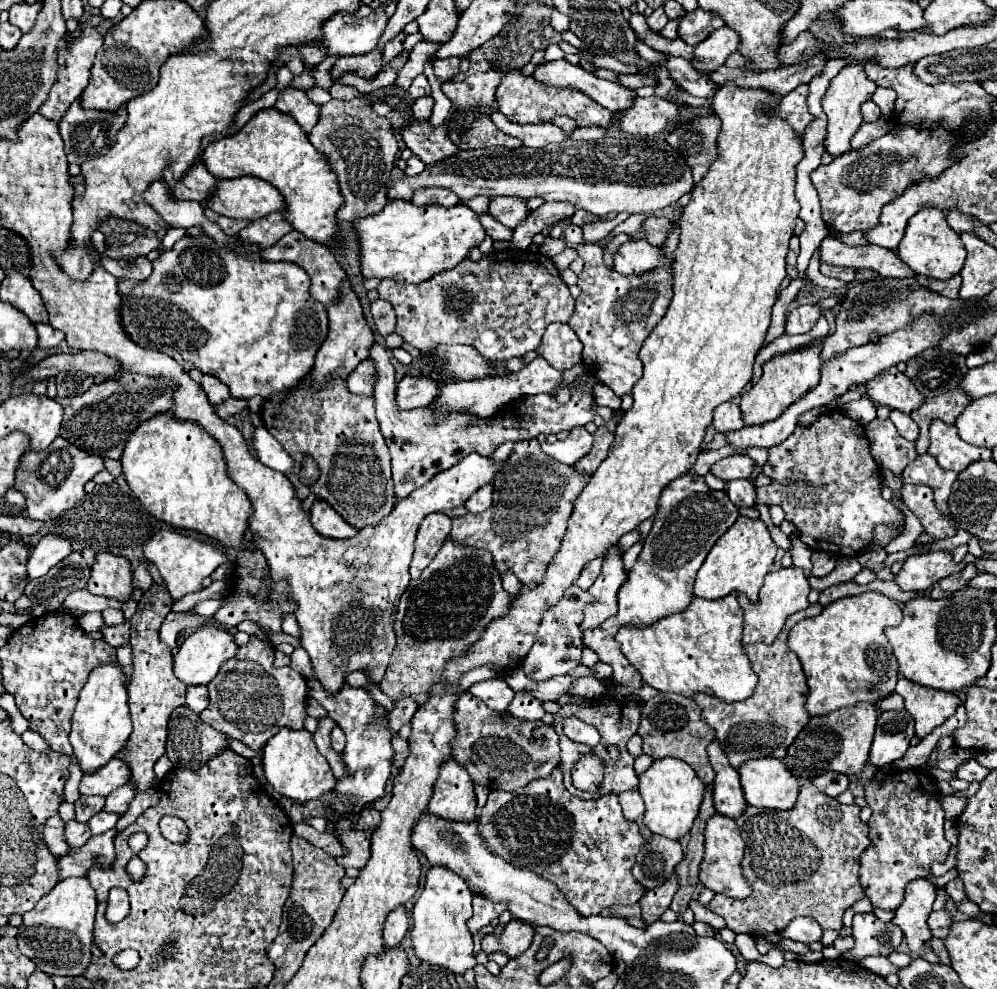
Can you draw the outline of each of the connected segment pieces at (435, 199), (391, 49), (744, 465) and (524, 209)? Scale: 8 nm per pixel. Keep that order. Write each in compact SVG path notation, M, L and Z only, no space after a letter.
M425 187L415 191L411 203L415 205L443 205L443 207L453 207L459 203L459 197L455 193L449 193L441 187Z
M401 31L397 37L393 37L391 41L387 41L387 45L385 45L385 49L383 49L383 65L385 63L389 63L391 59L395 59L401 51L403 51L403 41L405 41L405 33Z
M731 455L711 465L711 473L725 483L733 479L749 479L751 471L753 471L753 461L747 455Z
M499 197L499 199L493 199L491 201L489 213L499 223L503 223L505 227L515 229L531 213L531 209L527 207L527 201L525 199L519 199L519 197Z

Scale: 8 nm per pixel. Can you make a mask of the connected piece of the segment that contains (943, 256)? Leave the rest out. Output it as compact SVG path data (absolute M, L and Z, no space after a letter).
M927 207L927 211L919 211L919 215L913 215L909 219L905 239L897 247L897 255L905 265L911 267L913 273L943 281L957 275L965 263L965 247L959 235L953 233L951 227L947 227L945 215L939 215L939 211L935 211L933 207Z

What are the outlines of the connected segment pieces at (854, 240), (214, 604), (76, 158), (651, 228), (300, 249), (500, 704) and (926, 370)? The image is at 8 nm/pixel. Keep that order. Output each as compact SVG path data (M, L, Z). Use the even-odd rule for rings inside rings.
M853 231L851 235L835 235L835 237L841 239L845 245L869 245L869 241L861 231Z
M219 599L199 601L199 603L193 607L193 611L195 611L195 613L199 613L199 615L203 615L203 617L213 617L217 609L219 609Z
M77 99L69 111L65 113L65 117L59 121L59 129L61 129L61 137L65 141L65 155L67 161L71 163L83 163L85 159L95 159L99 155L103 155L103 151L107 151L107 147L111 143L115 143L115 135L117 131L123 127L127 119L127 111L125 105L119 107L117 111L97 111L97 109L83 109L81 101Z
M649 217L643 227L647 227L647 241L655 247L663 247L663 243L667 241L669 231L673 229L673 221L667 217Z
M299 231L287 233L271 249L263 249L261 255L263 255L263 259L271 259L271 261L291 261L291 263L297 263L301 269L305 269L305 273L311 279L311 295L313 295L315 301L321 301L323 305L331 303L331 299L337 297L339 285L345 279L345 271L341 269L341 265L333 257L333 253L327 247L323 247L323 245L319 245L319 243L303 237Z
M501 679L475 683L469 687L469 693L475 695L477 699L481 699L487 707L491 707L495 711L505 711L507 703L511 703L511 699L515 695L511 689L507 689L507 683Z
M939 347L927 349L917 357L911 357L905 369L905 375L923 395L941 395L959 387L965 373L965 357L951 351L941 351ZM931 379L939 381L935 389L929 389Z

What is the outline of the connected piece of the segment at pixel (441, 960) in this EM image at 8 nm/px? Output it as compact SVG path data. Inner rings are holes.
M431 865L425 875L425 887L411 911L413 917L413 947L421 961L443 965L453 973L465 973L467 969L475 967L473 955L473 939L467 927L467 919L471 917L471 899L473 893L467 883L443 865Z

